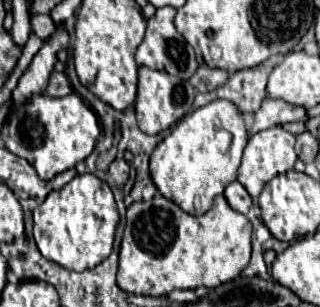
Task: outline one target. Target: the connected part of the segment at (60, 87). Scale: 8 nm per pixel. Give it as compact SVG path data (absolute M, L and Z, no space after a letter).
M53 73L51 75L51 79L49 79L49 85L47 85L47 89L45 89L45 95L47 97L65 97L65 95L69 95L69 93L73 93L73 89L71 89L71 83L67 81L67 77L65 77L65 73Z

